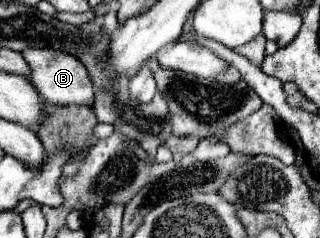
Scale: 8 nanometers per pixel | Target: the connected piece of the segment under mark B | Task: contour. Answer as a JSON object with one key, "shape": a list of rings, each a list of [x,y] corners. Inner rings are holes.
{"shape":[[[26,48],[22,52],[24,60],[30,66],[30,76],[28,80],[32,82],[32,86],[36,86],[36,90],[40,92],[40,96],[50,102],[50,104],[92,104],[92,96],[94,96],[94,86],[88,78],[88,70],[84,68],[84,64],[80,64],[80,60],[76,60],[76,56],[68,54],[68,52],[56,52],[54,48]]]}

